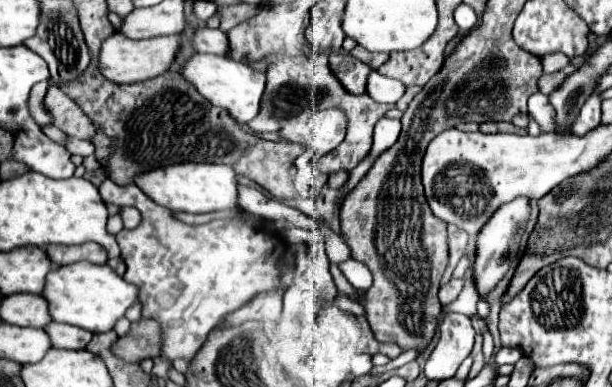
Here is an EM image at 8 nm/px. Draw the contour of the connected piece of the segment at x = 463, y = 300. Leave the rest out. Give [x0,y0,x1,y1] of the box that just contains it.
[437,267,479,324]

